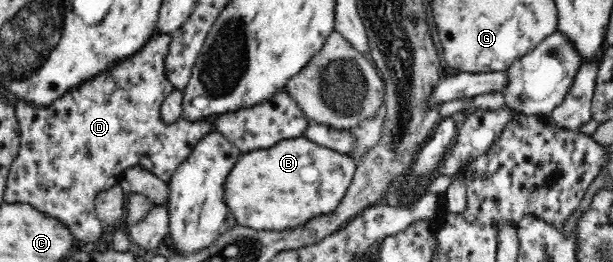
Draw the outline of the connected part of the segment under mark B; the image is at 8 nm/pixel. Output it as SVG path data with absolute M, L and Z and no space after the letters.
M305 137L281 140L271 148L243 153L233 166L225 184L226 202L231 208L237 224L257 231L295 230L305 226L309 220L327 216L338 210L349 192L356 171L356 160L351 155L316 144Z

